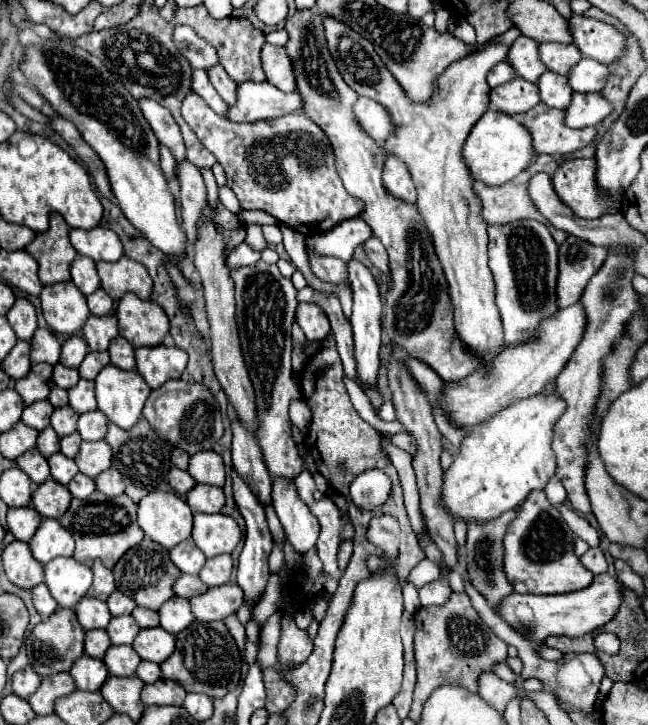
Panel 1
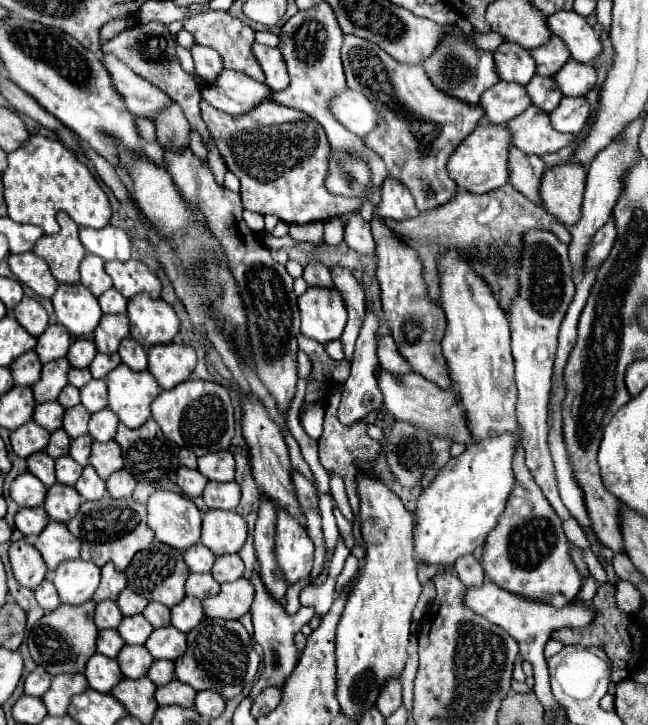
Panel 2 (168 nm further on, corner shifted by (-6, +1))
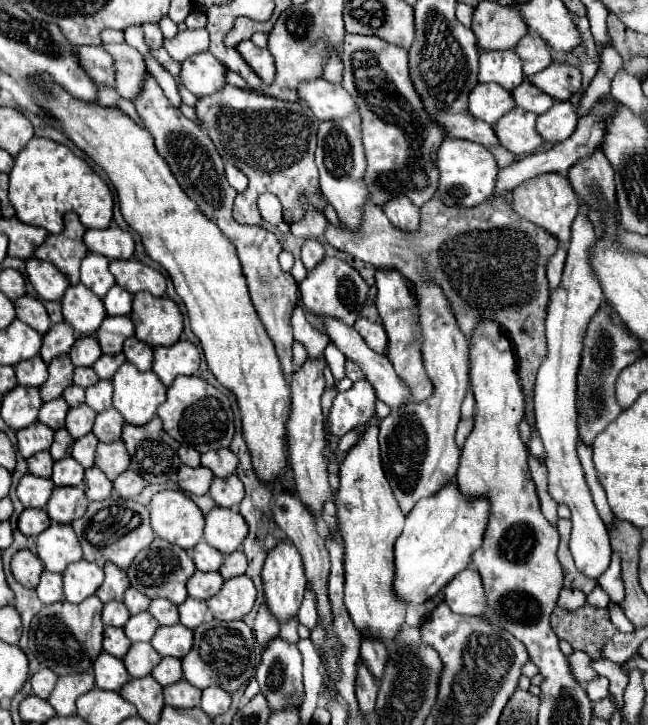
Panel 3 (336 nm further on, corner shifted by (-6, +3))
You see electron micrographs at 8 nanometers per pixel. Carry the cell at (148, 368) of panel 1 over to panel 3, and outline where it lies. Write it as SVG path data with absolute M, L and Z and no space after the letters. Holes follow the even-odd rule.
M178 341L170 347L154 349L152 371L168 387L178 375L194 375L200 365L200 351L190 341Z

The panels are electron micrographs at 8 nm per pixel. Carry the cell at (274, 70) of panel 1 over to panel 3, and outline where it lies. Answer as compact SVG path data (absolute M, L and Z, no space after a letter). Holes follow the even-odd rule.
M242 41L236 49L242 55L242 59L254 69L254 73L264 83L270 85L274 81L274 59L270 57L270 51L268 49L256 47L252 41Z

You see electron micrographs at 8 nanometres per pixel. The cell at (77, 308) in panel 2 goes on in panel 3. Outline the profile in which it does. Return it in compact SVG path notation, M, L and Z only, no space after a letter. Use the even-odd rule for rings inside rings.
M82 283L70 287L62 299L62 313L66 323L82 335L94 335L106 317L102 301L90 293Z

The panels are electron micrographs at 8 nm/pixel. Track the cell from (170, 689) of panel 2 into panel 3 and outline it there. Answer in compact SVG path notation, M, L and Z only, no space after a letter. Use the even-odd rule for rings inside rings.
M182 679L170 687L164 687L164 699L166 699L166 705L170 705L170 707L192 709L192 707L200 705L202 691L194 685L190 685L186 679Z

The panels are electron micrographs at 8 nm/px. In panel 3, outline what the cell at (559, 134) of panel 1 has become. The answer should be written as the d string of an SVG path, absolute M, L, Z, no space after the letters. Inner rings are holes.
M514 107L504 117L494 123L494 133L502 147L506 147L514 155L528 155L534 153L544 141L538 137L536 129L536 115L526 113L524 109Z

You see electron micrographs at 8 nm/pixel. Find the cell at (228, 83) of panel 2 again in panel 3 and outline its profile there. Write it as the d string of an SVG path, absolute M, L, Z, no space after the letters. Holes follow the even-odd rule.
M210 51L190 55L180 65L180 85L196 97L216 93L224 83L224 67Z

